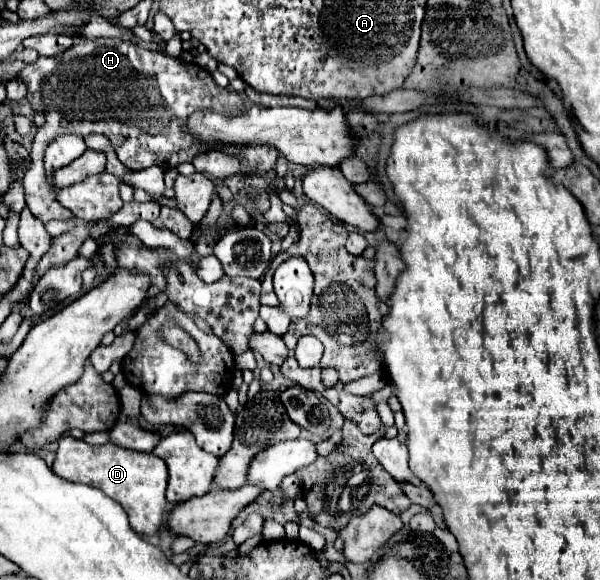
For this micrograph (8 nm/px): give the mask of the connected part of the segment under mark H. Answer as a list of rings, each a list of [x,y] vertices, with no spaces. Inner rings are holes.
[[[77,39],[73,47],[69,47],[65,53],[55,57],[39,57],[35,63],[25,67],[19,77],[25,79],[27,85],[27,101],[31,107],[45,115],[45,125],[37,129],[33,149],[31,149],[31,165],[25,171],[23,177],[23,189],[25,189],[25,201],[31,213],[47,223],[51,219],[69,221],[73,213],[65,207],[61,207],[55,199],[55,193],[45,183],[45,167],[43,167],[43,153],[47,145],[65,133],[75,133],[81,137],[87,137],[91,133],[105,135],[119,161],[133,171],[147,169],[151,165],[159,165],[163,169],[173,169],[179,163],[189,161],[189,155],[193,157],[199,153],[199,139],[195,139],[189,131],[181,129],[187,127],[187,119],[193,115],[193,111],[201,109],[215,109],[217,113],[223,113],[227,107],[233,107],[237,99],[241,99],[235,91],[217,87],[211,73],[195,63],[185,63],[173,57],[167,57],[163,53],[149,51],[133,41],[121,41],[121,39]]]

